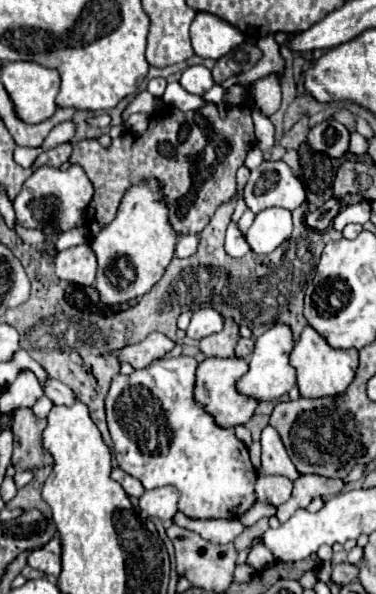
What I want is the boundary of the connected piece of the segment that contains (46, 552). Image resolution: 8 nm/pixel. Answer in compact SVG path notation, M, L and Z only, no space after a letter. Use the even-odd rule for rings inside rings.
M54 537L46 547L42 547L40 551L32 551L28 555L28 565L42 571L42 573L46 573L46 575L58 577L60 571L62 571L60 555L62 555L60 537Z

